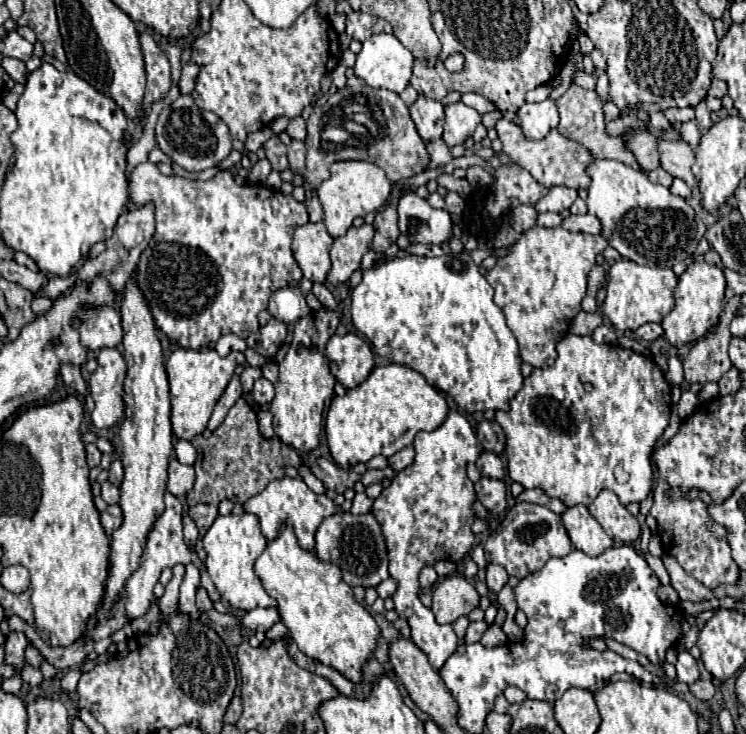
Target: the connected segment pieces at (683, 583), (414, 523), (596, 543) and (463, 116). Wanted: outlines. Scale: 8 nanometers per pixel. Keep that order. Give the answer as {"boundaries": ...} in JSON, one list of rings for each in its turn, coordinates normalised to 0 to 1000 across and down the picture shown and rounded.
{"boundaries":[[[[889,755],[889,768],[899,785],[899,798],[908,804],[913,817],[926,817],[926,820],[937,820],[945,815],[956,815],[956,807],[950,801],[945,801],[937,790],[929,790],[916,774],[913,768],[908,768],[908,763],[897,755]]],[[[605,557],[599,572],[580,589],[562,589],[556,594],[556,627],[538,640],[521,665],[500,687],[500,700],[511,714],[511,722],[521,747],[521,782],[532,790],[535,801],[527,809],[529,831],[538,842],[546,842],[551,853],[554,875],[572,891],[578,907],[591,913],[599,896],[613,886],[615,872],[605,850],[586,850],[580,834],[570,828],[562,815],[562,777],[578,771],[583,763],[618,763],[637,741],[631,714],[637,700],[631,695],[637,684],[634,657],[623,646],[626,627],[637,627],[645,619],[645,605],[631,583],[629,572]]],[[[782,687],[760,692],[752,700],[752,708],[773,749],[782,749],[790,757],[803,757],[808,749],[822,744],[819,730],[811,728],[806,714],[790,700],[787,689]]],[[[610,139],[597,144],[597,172],[594,191],[602,202],[621,196],[629,185],[634,185],[639,169],[645,166],[645,155],[621,139]]]]}

